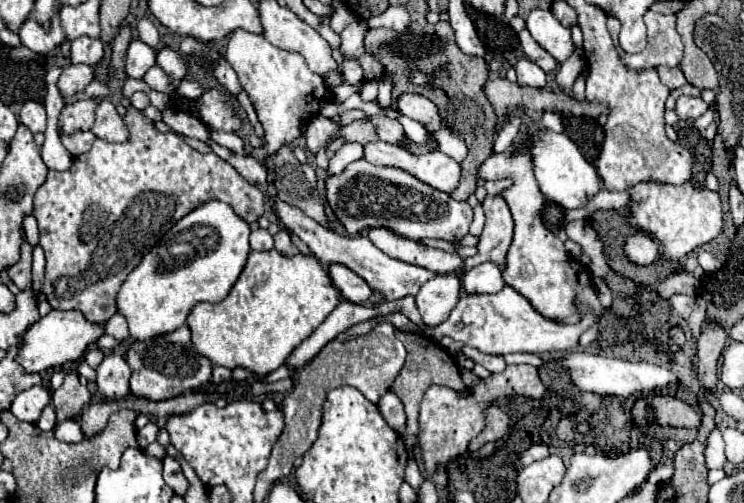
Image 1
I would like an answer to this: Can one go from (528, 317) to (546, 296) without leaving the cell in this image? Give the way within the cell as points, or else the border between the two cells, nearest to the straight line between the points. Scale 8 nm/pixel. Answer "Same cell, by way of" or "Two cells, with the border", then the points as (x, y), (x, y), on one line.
Two cells, with the border (505, 285), (512, 286), (512, 288), (518, 290), (542, 316), (552, 320), (559, 320), (563, 323), (577, 322)

